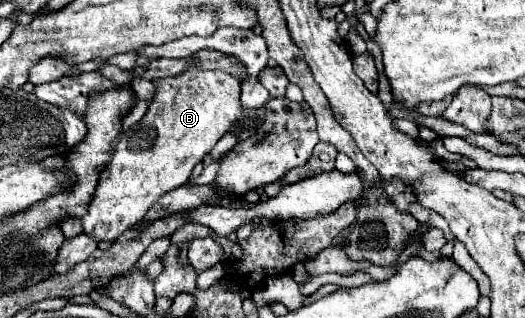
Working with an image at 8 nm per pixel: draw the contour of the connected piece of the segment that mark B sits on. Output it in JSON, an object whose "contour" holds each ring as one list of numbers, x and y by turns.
{"contour":[[193,69,179,77,159,79,155,99,149,105,147,113,139,123,135,123,131,129,123,133,119,147,115,147,115,157,111,159,111,165,107,165,107,169,103,169,99,177,89,211,81,219,83,235,97,241,115,241,129,227,143,221,149,207,155,205,165,193,187,183,191,169,199,161,203,161,203,157,215,147,215,143,227,131,231,131,237,121,243,121,249,117,249,113,239,103,239,93,241,93,241,81,223,71]]}

